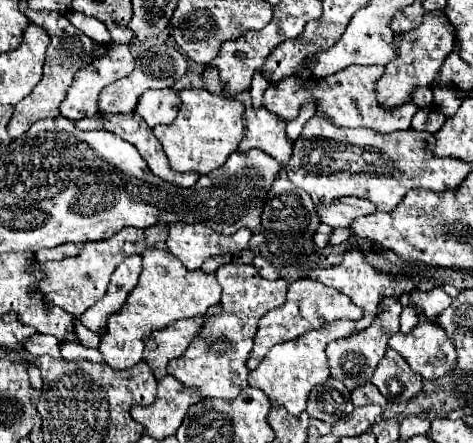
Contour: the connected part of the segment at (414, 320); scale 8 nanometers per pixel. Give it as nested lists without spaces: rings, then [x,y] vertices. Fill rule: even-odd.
[[[408,305],[408,307],[404,307],[404,311],[402,311],[402,315],[400,315],[400,325],[402,325],[402,331],[404,333],[410,333],[412,331],[412,327],[414,325],[418,325],[418,311],[412,307],[412,305]]]

